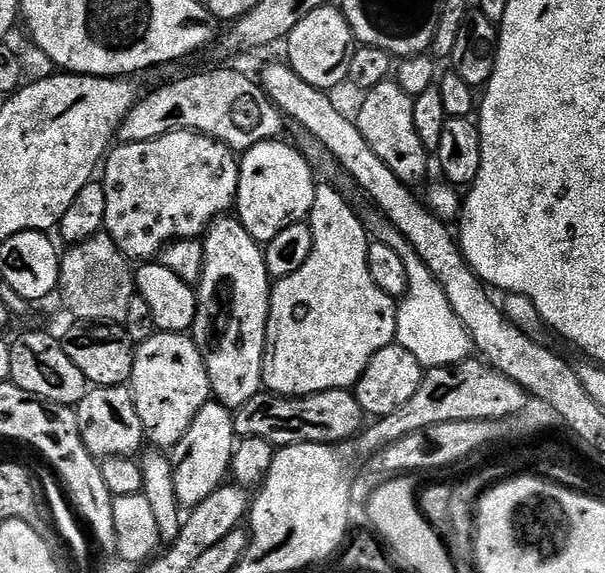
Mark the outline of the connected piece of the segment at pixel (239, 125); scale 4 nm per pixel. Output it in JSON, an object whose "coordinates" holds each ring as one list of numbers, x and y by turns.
{"coordinates":[[211,69,208,73,179,77,153,90,148,97,140,96,135,106,124,115,117,137,122,144,128,145,187,129,190,133,203,133,229,146,232,151,246,151,262,141,282,138,283,125,283,115,263,94,263,86,258,80,251,78,250,81,235,69]]}

